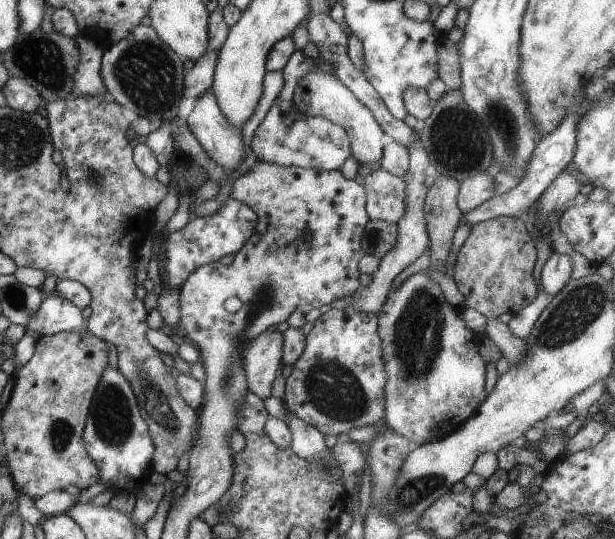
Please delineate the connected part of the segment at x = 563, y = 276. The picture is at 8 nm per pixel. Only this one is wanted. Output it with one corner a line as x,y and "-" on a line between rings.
551,252
550,258
544,262
540,271
540,285
548,298
553,297
568,282
571,270
568,254

